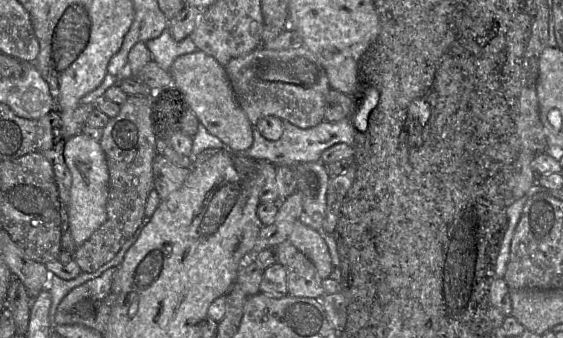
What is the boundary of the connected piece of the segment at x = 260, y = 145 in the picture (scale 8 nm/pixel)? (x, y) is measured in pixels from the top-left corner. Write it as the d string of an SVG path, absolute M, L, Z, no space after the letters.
M347 118L335 122L323 120L311 128L300 128L286 120L282 121L283 133L278 140L271 141L266 139L254 126L252 145L244 151L230 152L234 157L250 157L254 160L267 161L274 165L291 166L298 163L320 162L322 153L337 143L353 144L353 129Z

